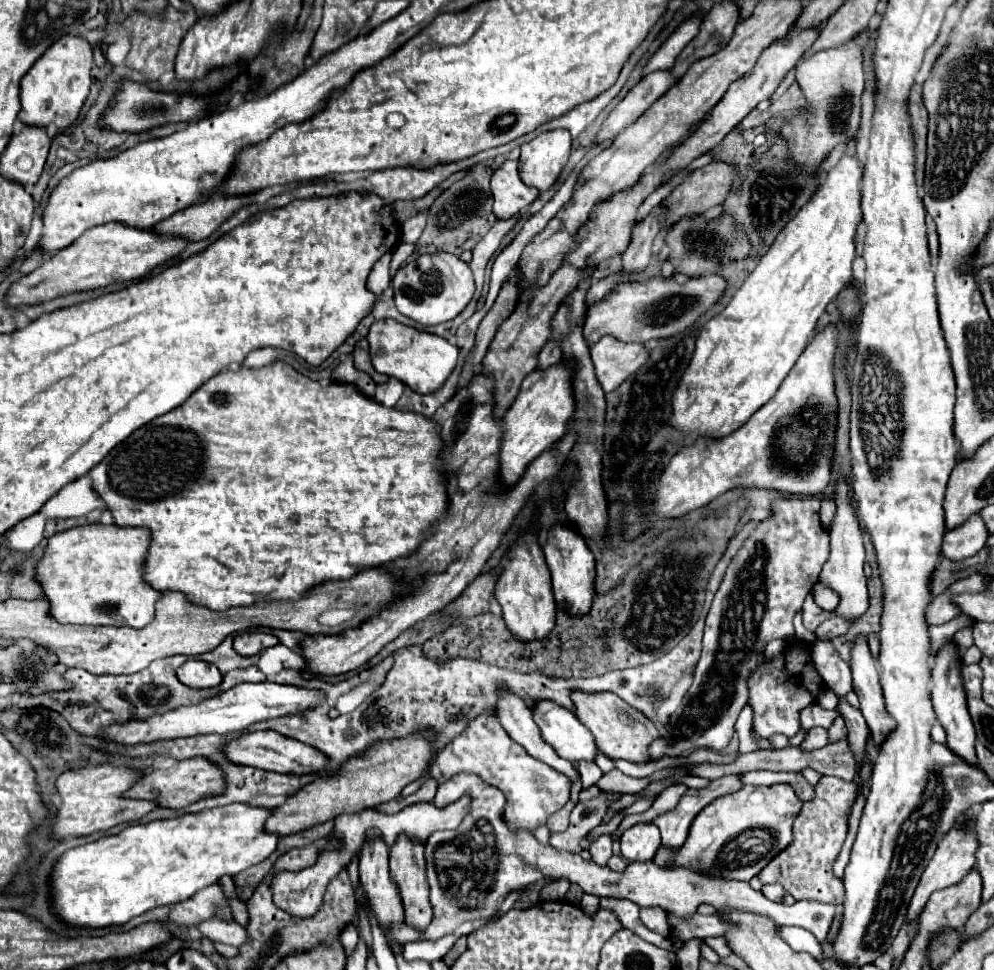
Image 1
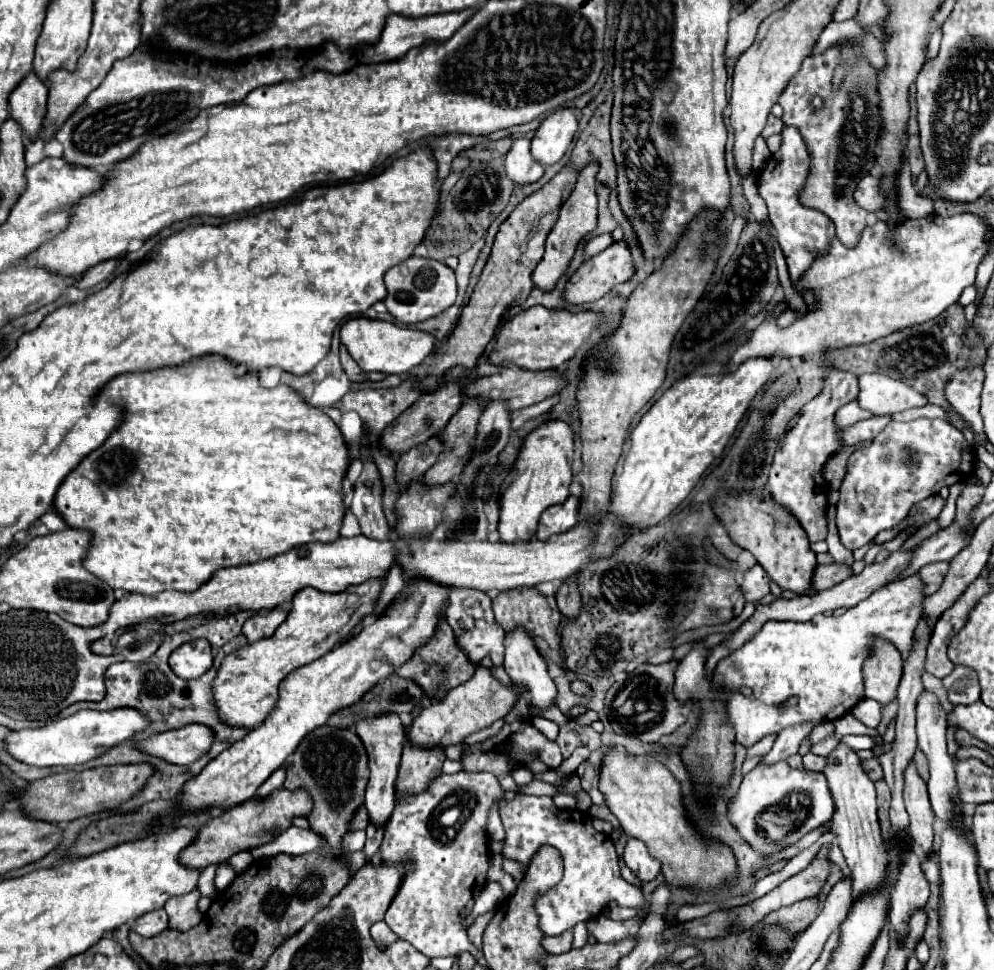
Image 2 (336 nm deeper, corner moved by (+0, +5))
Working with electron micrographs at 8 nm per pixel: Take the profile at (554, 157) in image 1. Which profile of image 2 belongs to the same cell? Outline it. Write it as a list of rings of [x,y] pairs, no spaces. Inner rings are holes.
[[[560,109],[548,115],[532,137],[532,157],[542,165],[550,167],[558,163],[568,151],[578,129],[578,117],[574,109]]]

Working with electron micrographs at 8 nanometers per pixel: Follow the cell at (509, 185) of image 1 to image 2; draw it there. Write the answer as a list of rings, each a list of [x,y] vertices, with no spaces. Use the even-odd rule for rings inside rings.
[[[516,139],[512,149],[506,153],[506,175],[514,185],[526,185],[534,183],[544,175],[544,167],[534,163],[530,155],[530,141],[528,139]]]

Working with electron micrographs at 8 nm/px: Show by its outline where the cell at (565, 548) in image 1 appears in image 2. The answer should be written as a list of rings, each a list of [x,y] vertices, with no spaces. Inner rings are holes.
[[[568,497],[564,503],[560,505],[554,505],[554,507],[548,507],[544,513],[542,513],[542,519],[540,519],[540,525],[538,525],[538,533],[536,537],[540,541],[546,541],[550,535],[556,535],[556,533],[564,533],[568,529],[572,529],[576,523],[578,523],[578,509],[580,509],[580,499],[576,497]]]

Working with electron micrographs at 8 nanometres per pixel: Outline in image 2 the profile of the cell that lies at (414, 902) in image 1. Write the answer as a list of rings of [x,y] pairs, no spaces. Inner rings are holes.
[[[406,743],[396,779],[396,797],[402,799],[426,791],[426,787],[440,775],[444,759],[444,749],[410,747],[410,743]]]

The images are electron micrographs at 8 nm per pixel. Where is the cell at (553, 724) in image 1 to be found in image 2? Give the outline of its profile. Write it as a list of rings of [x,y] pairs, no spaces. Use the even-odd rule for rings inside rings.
[[[514,629],[506,633],[504,669],[516,687],[520,687],[524,693],[530,693],[530,707],[546,711],[556,703],[556,683],[526,631]]]

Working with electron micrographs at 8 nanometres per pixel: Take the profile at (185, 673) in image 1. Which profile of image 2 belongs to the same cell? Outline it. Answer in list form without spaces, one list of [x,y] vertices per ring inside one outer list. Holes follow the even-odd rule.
[[[206,639],[184,643],[170,655],[170,667],[180,679],[198,679],[210,671],[212,663],[212,647]]]

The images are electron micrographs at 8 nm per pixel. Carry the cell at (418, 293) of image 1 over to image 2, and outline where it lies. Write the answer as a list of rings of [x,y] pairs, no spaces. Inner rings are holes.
[[[408,257],[406,261],[394,265],[386,277],[384,283],[388,287],[388,295],[384,299],[388,311],[400,321],[400,323],[420,323],[430,317],[436,317],[438,313],[446,311],[448,307],[454,305],[456,295],[458,295],[458,285],[456,285],[456,275],[454,271],[434,259],[418,259],[418,257]]]

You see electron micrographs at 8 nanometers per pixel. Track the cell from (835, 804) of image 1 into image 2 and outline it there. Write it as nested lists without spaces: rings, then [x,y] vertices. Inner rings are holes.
[[[806,753],[802,757],[806,769],[814,769],[814,771],[822,771],[826,767],[826,757],[820,757],[820,755],[814,755],[814,753]]]

